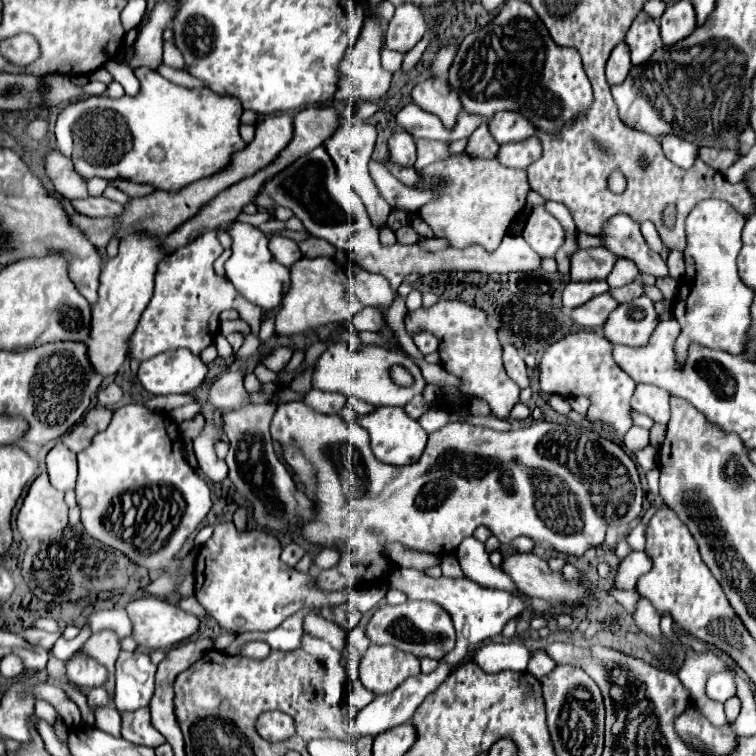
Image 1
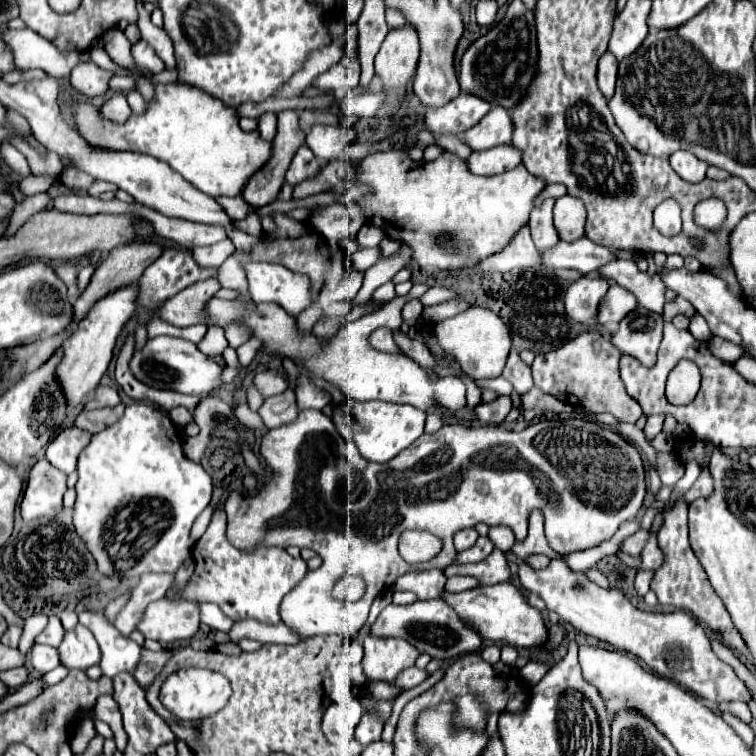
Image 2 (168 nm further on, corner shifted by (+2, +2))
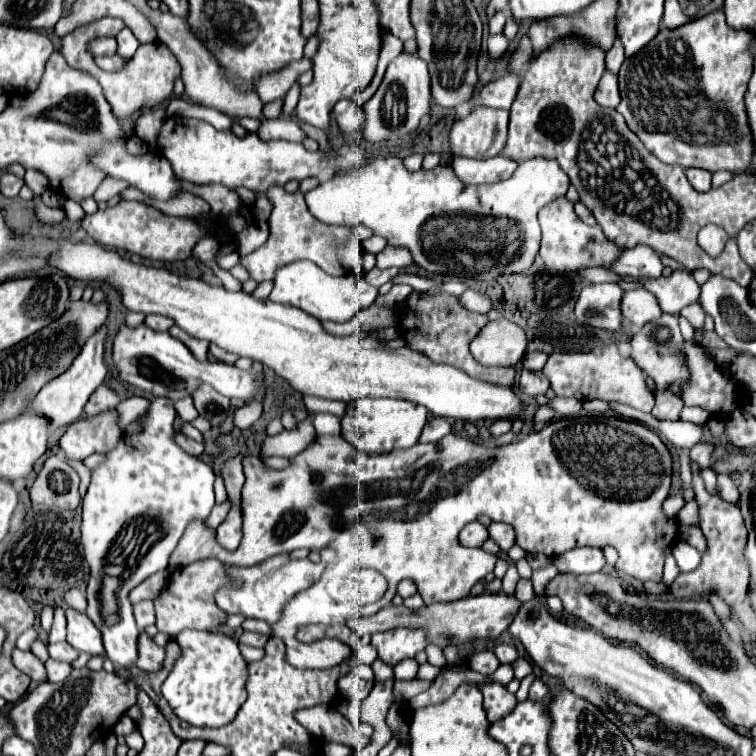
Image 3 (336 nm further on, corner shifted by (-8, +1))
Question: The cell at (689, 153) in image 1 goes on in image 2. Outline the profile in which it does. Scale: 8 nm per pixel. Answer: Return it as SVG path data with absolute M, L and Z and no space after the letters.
M674 152L672 156L670 156L670 166L674 168L674 172L676 174L680 174L686 182L702 182L706 176L706 162L702 162L702 160L698 160L694 154L690 154L690 152Z

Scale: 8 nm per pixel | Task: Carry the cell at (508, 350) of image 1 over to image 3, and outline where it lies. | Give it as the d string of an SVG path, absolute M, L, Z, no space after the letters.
M522 369L520 371L520 379L518 379L518 387L520 387L522 393L532 397L532 395L544 395L546 389L550 387L550 383L548 383L548 379L542 373Z

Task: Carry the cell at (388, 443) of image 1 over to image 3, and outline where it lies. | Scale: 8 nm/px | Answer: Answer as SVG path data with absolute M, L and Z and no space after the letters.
M358 399L348 403L346 415L342 417L342 435L358 451L364 453L390 453L394 449L408 449L418 443L426 425L428 409L412 401L398 399Z

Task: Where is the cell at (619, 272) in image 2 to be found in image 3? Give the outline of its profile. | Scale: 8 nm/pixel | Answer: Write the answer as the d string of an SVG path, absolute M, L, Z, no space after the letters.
M684 267L672 271L672 275L656 277L656 279L636 279L646 291L650 291L664 313L678 315L682 307L698 301L700 287L694 281L692 273Z

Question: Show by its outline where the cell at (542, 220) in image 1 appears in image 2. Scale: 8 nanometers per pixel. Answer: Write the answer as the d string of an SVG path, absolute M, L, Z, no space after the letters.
M544 200L540 206L536 206L530 214L530 234L538 250L548 250L558 244L558 232L552 220L552 208L556 200Z

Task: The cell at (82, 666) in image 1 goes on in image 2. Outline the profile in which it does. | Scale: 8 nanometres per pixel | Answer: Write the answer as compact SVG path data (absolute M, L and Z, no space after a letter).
M78 624L74 630L66 630L60 646L60 660L72 670L88 670L100 662L100 648L88 628Z

